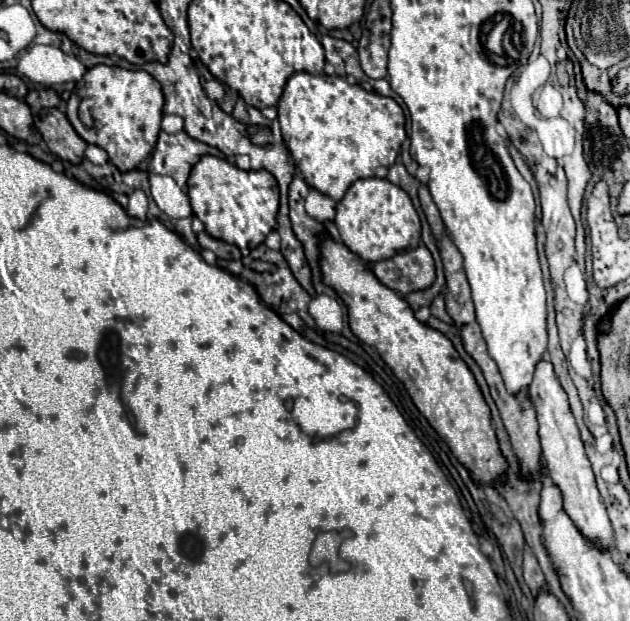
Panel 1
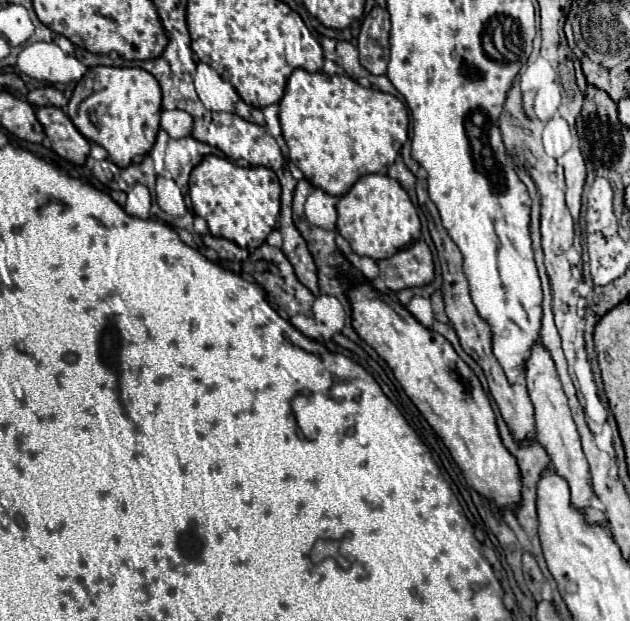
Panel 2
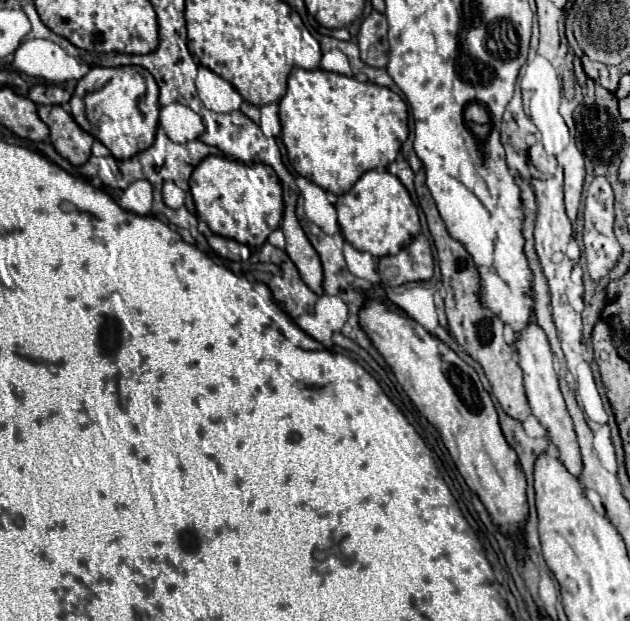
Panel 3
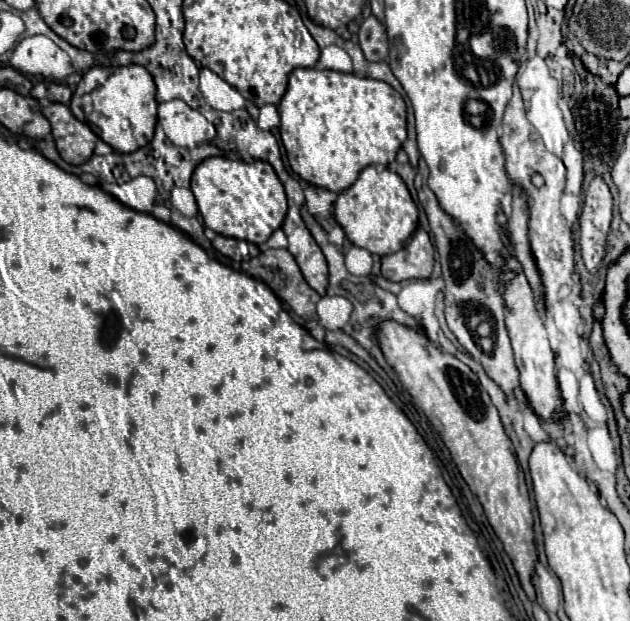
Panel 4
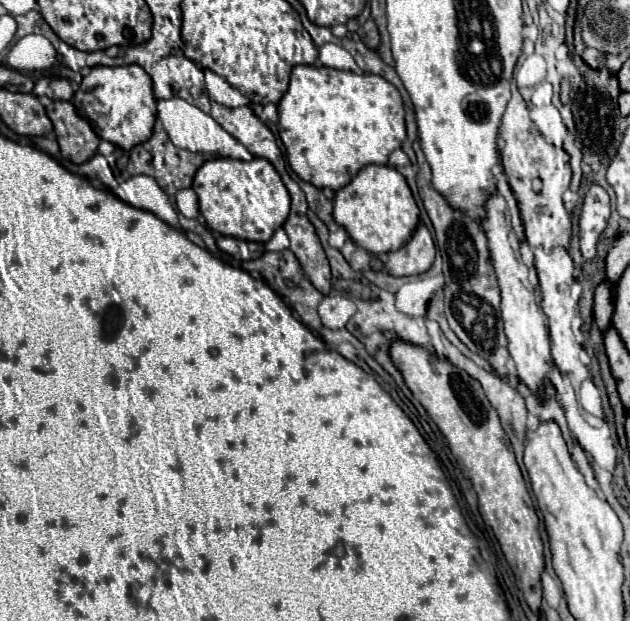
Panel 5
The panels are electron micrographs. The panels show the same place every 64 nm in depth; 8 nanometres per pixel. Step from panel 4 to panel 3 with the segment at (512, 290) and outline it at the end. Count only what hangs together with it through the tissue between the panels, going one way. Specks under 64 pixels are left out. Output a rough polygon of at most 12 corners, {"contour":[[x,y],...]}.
{"contour":[[538,324],[516,334],[532,414],[558,460],[580,478],[574,424]]}

